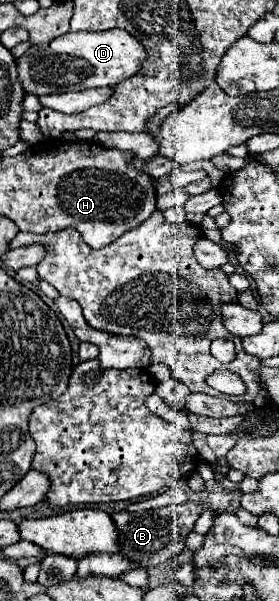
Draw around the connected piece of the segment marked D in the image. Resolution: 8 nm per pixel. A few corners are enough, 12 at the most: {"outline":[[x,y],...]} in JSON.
{"outline":[[127,31],[65,33],[17,61],[25,93],[113,87],[147,59]]}

